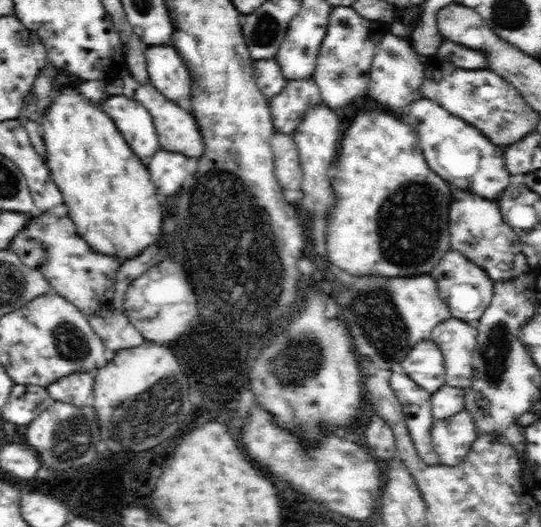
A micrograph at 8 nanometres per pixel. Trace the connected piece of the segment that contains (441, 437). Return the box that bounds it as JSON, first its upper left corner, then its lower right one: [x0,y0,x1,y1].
[430,410,478,466]

